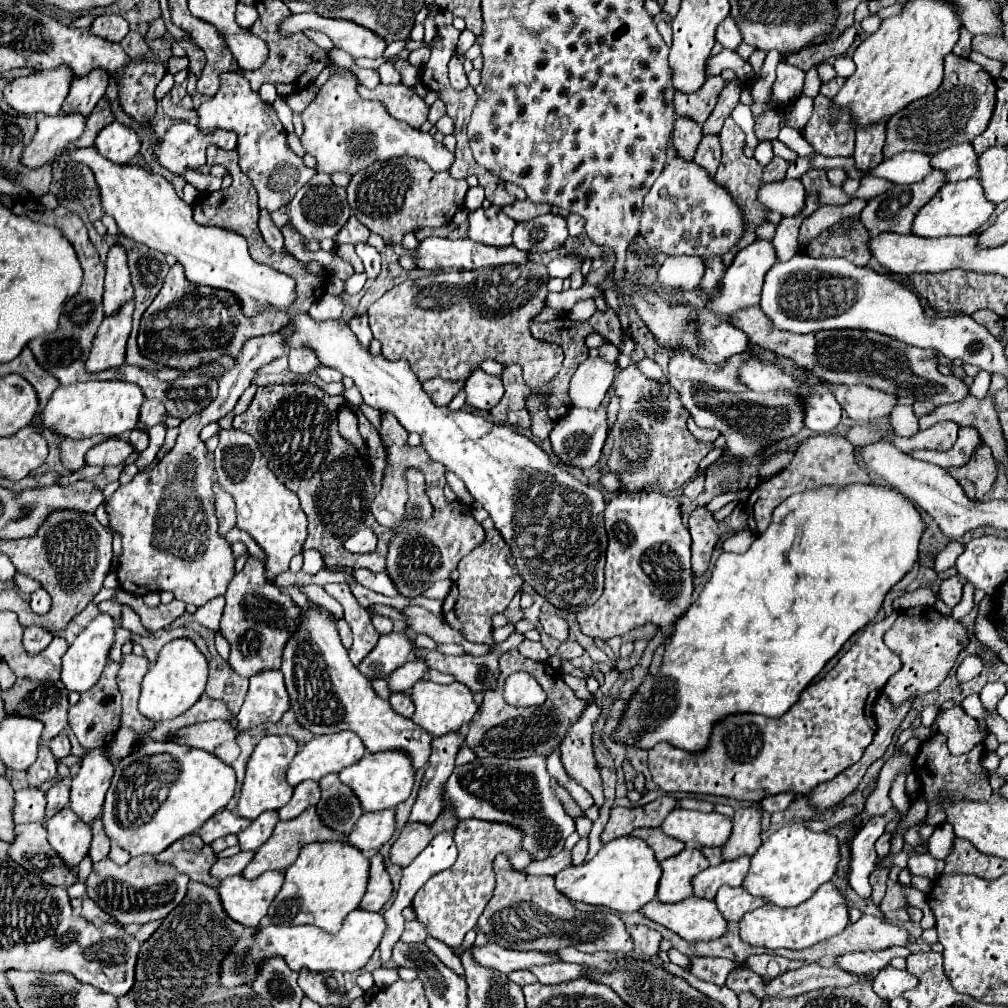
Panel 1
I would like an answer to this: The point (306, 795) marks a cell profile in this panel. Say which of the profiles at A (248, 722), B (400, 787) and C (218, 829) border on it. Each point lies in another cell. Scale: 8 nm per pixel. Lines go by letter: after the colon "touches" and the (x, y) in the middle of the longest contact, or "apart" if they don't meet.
A: apart
B: apart
C: apart

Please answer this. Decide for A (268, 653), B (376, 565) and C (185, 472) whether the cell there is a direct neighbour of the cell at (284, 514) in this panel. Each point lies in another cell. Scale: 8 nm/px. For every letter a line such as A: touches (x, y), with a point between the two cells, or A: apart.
A: touches (265, 573)
B: touches (278, 479)
C: touches (215, 468)

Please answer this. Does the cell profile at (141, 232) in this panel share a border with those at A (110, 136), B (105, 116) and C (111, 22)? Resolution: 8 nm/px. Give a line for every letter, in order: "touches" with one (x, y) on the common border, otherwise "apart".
A: touches (107, 157)
B: touches (82, 147)
C: apart

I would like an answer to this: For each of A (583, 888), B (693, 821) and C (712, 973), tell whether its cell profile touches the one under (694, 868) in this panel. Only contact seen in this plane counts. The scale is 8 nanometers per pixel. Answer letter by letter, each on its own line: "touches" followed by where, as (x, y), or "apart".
A: touches (659, 879)
B: touches (694, 846)
C: apart

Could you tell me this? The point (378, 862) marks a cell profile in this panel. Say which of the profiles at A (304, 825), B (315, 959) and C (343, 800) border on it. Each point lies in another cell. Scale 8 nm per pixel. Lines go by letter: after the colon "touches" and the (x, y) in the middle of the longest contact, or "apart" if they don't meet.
A: apart
B: touches (368, 909)
C: apart

